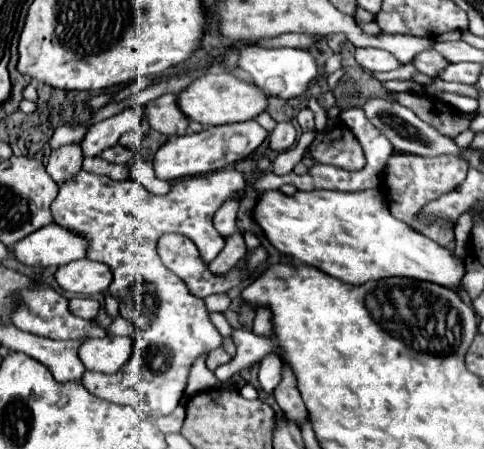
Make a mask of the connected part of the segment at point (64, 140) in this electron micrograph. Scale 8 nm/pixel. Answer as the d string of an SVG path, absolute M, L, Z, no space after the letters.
M63 124L55 130L55 134L51 138L51 146L57 148L57 146L69 144L69 142L81 142L85 132L87 132L85 128L69 128L69 124Z

